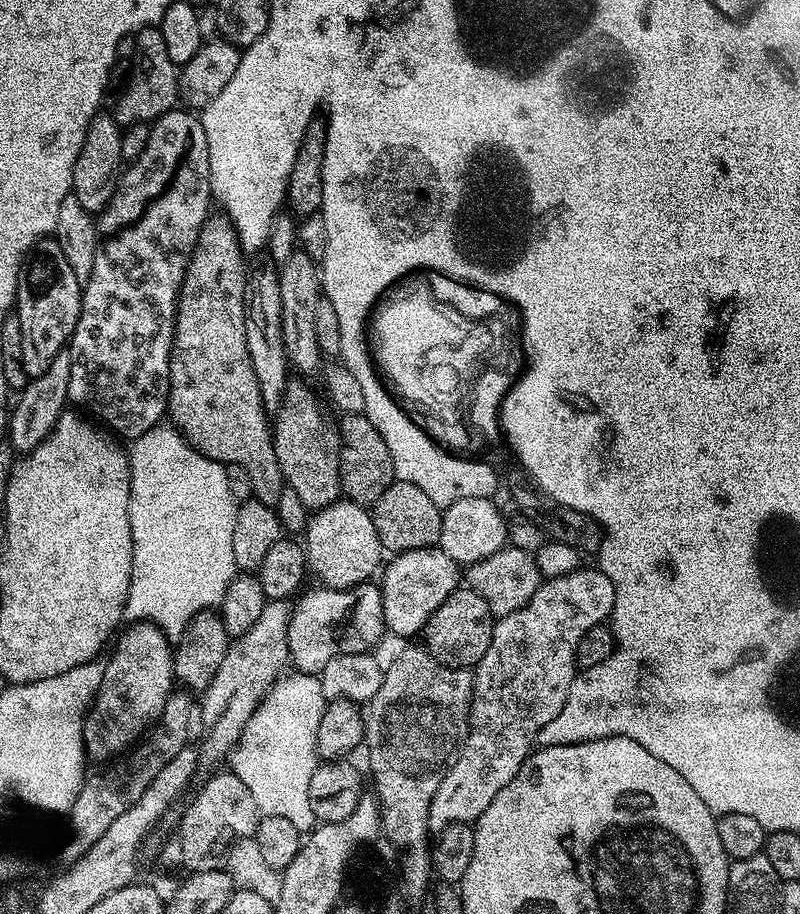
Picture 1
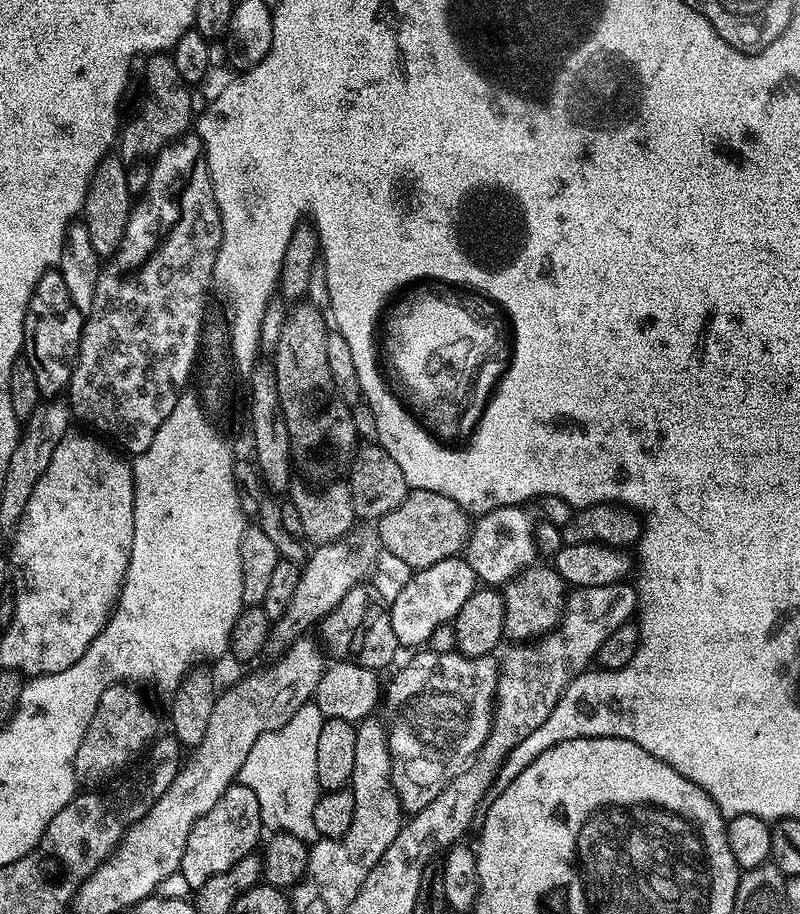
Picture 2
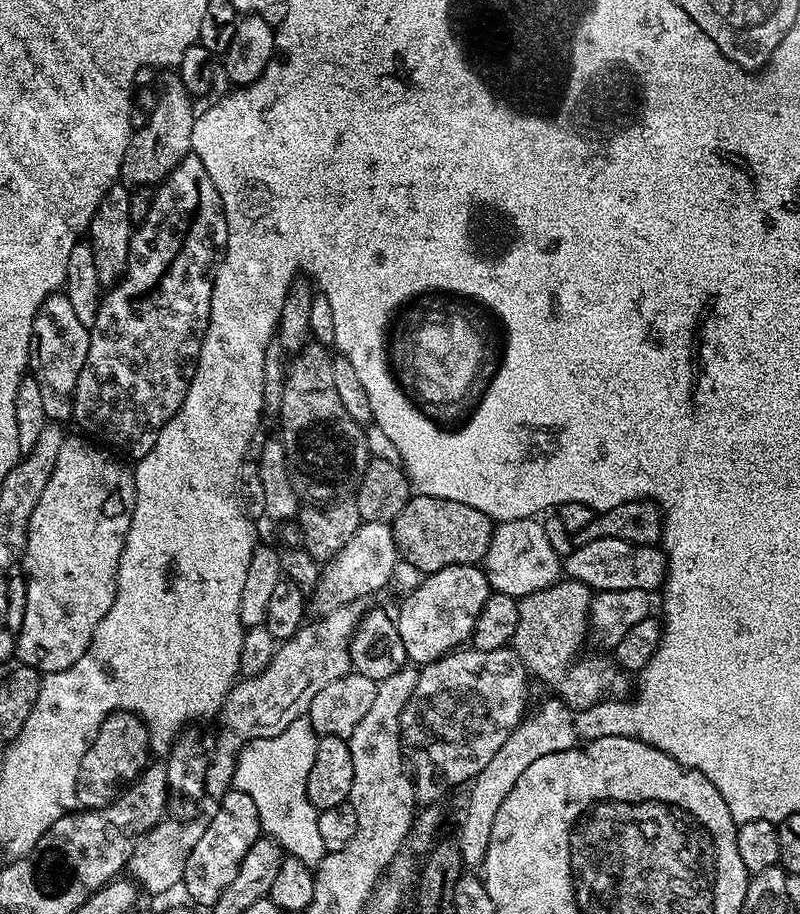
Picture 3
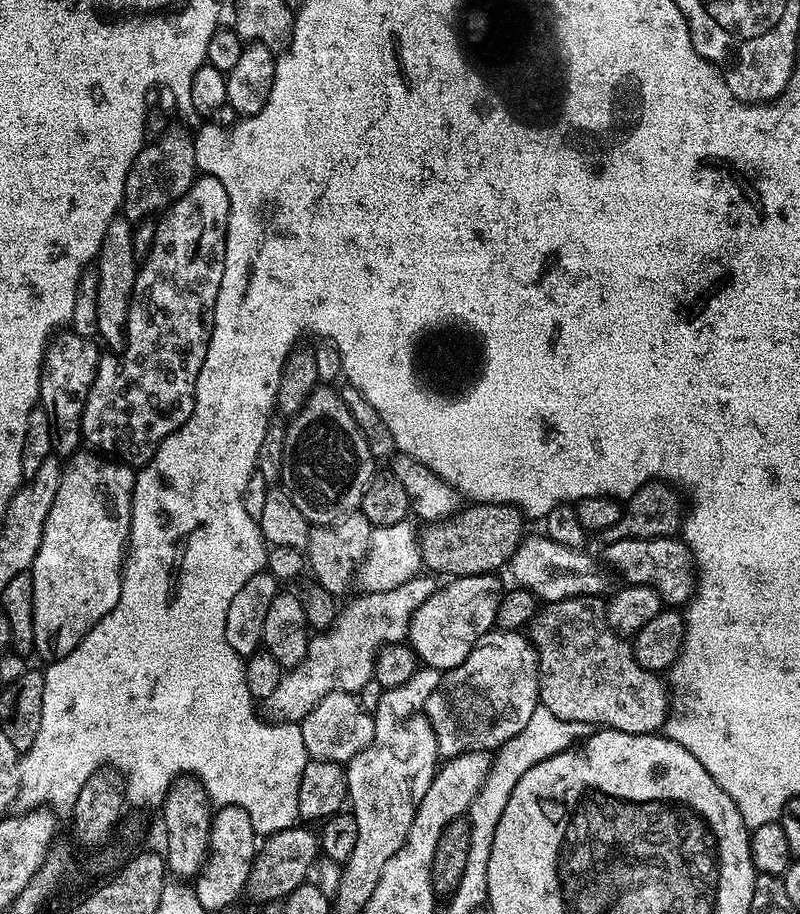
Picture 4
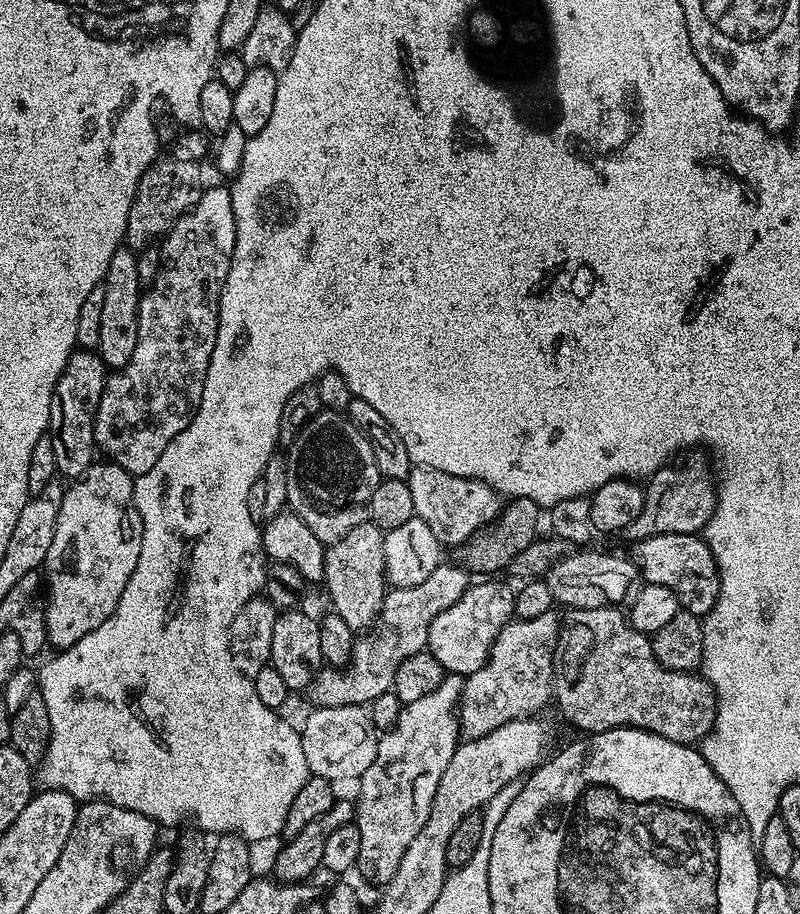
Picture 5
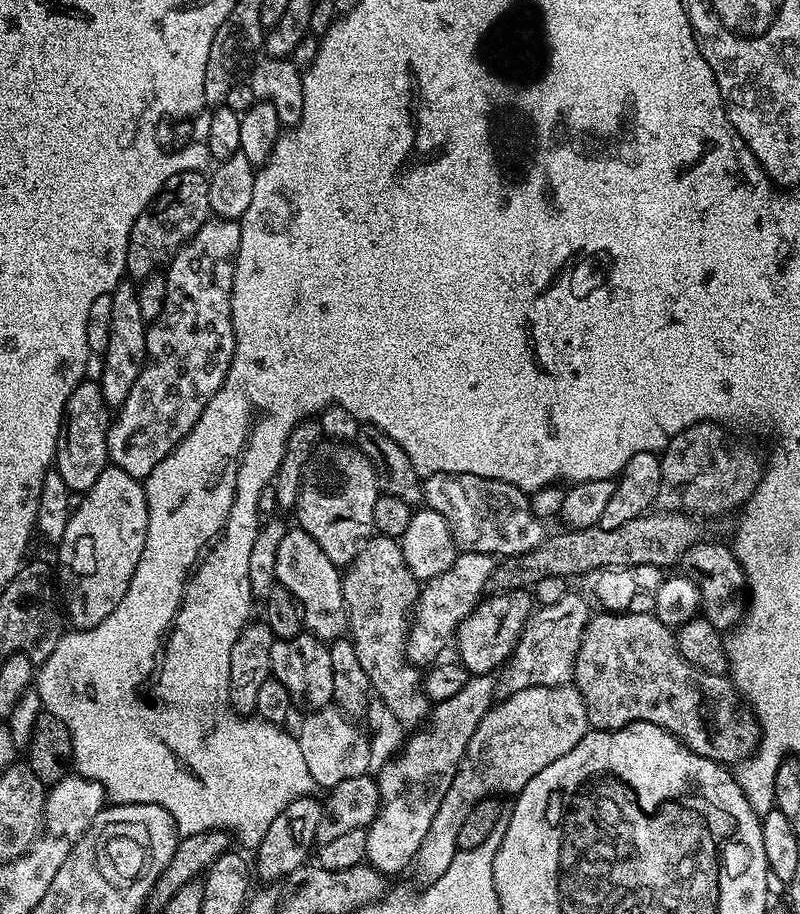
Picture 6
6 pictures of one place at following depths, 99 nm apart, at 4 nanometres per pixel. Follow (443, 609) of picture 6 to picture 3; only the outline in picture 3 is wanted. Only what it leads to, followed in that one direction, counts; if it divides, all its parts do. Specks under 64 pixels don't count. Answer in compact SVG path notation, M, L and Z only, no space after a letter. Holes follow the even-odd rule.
M355 600L338 610L323 613L313 624L312 621L305 623L295 636L283 641L262 674L233 684L218 717L219 723L224 723L224 733L217 738L216 749L213 747L210 752L204 787L209 797L220 798L233 787L236 759L246 742L282 734L296 719L307 717L310 702L322 686L330 686L330 682L348 675L352 668L348 643L365 611L365 601Z

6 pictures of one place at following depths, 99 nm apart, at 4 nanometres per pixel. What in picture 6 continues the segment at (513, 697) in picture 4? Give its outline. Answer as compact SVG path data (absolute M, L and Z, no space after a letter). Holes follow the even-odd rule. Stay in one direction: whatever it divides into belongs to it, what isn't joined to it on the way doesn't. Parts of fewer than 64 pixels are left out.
M570 590L559 602L554 602L554 606L540 606L533 611L503 669L502 688L505 688L505 693L511 694L534 686L566 684L573 679L576 651L590 619L588 607L589 601L579 591Z

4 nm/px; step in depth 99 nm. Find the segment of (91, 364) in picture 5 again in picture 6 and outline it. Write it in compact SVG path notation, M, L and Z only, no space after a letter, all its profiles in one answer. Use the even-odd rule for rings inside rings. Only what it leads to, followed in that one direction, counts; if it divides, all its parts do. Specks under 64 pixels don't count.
M85 379L70 394L68 405L64 411L64 424L58 434L58 446L54 470L62 474L62 482L66 482L69 493L83 494L98 482L98 474L109 467L108 458L108 425L110 409L102 398L102 390L95 379Z

